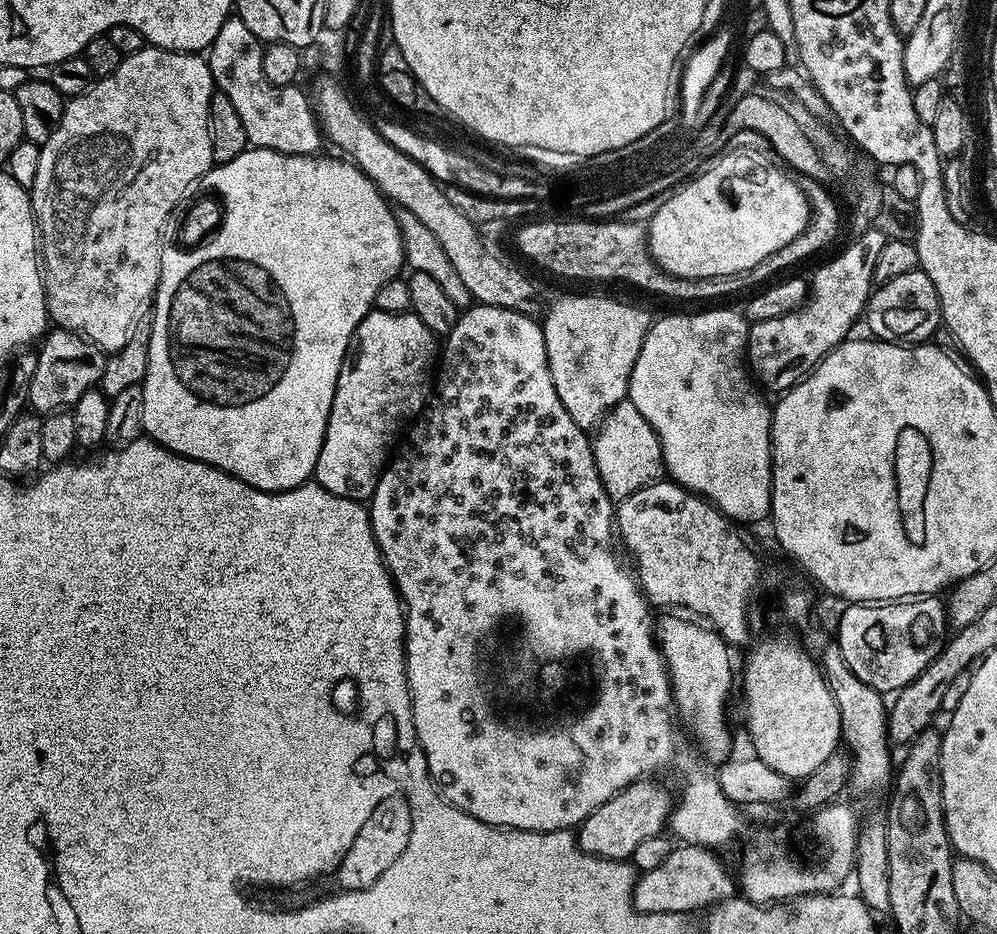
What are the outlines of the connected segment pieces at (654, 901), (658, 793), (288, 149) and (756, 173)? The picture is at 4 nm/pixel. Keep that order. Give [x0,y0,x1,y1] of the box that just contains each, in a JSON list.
[[632,843,734,914],[578,778,674,861],[206,14,322,156],[647,146,809,280]]

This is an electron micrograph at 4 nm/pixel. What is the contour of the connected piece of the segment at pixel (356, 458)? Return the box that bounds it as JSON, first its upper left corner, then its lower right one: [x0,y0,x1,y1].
[315,310,438,501]

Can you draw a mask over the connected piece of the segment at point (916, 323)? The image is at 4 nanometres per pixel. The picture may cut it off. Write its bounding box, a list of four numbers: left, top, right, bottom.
[866,271,942,346]

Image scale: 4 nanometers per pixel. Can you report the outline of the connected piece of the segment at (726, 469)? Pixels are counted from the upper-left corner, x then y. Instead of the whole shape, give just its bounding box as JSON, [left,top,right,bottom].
[627,306,772,526]

